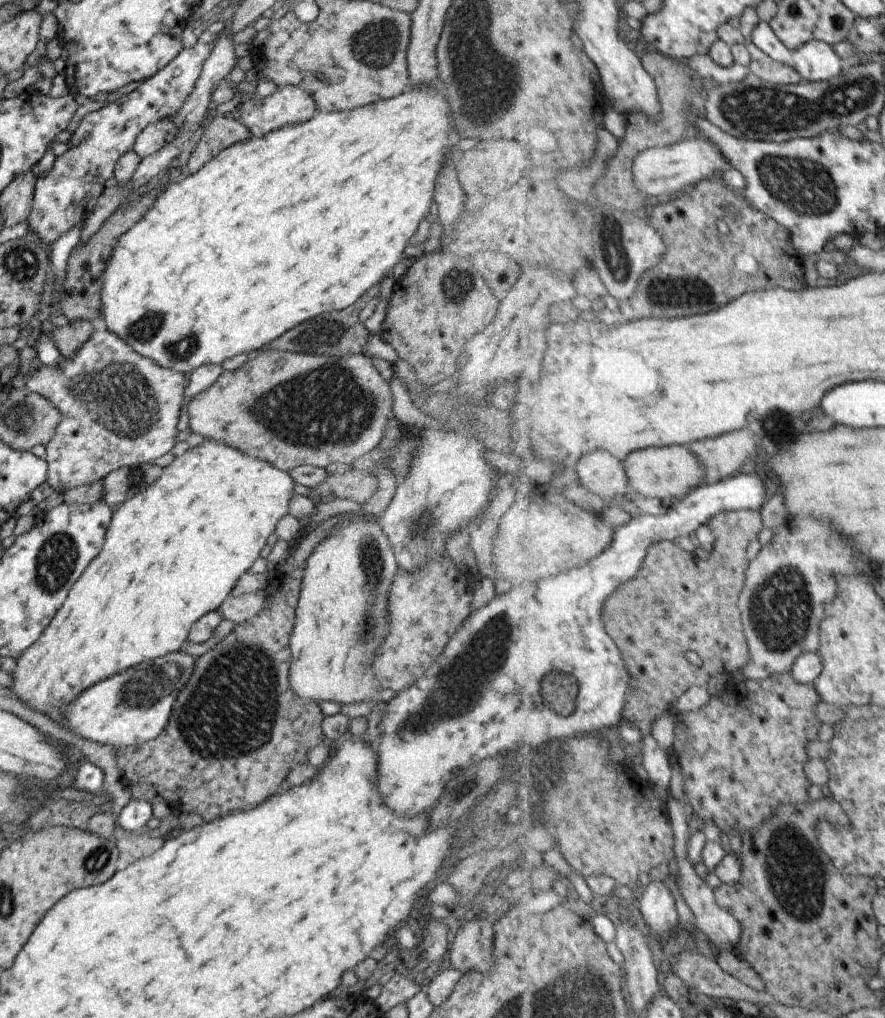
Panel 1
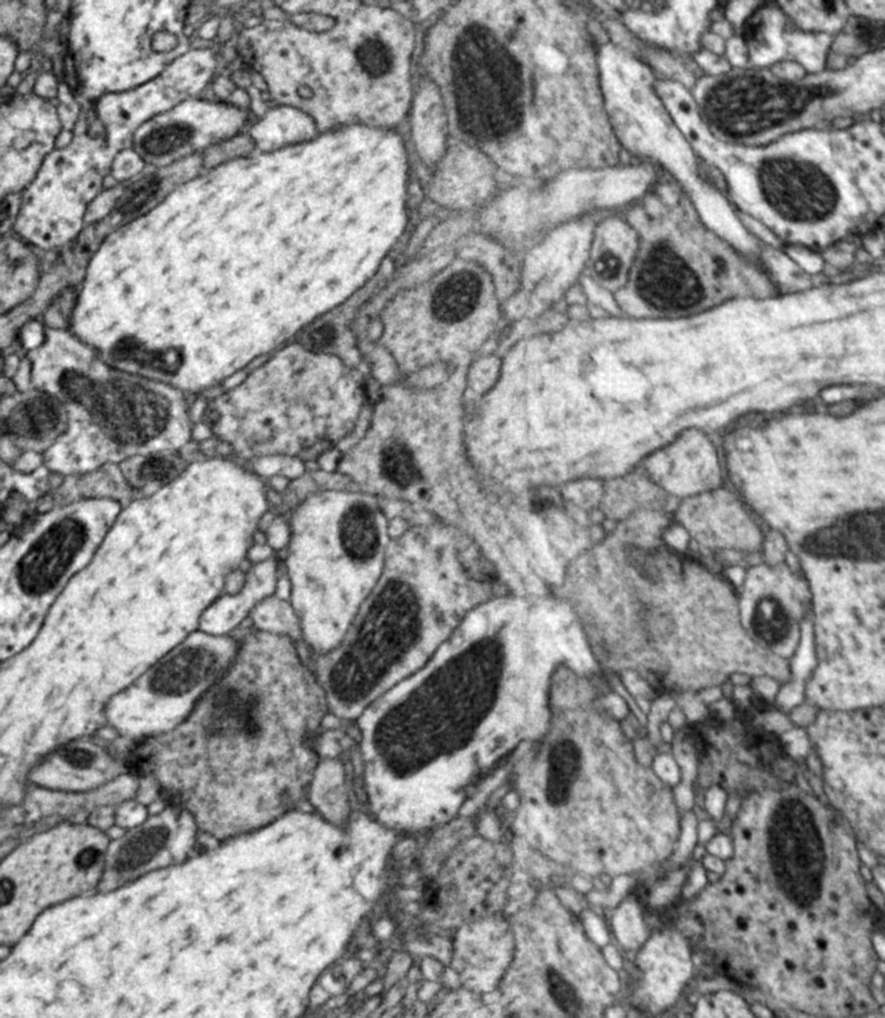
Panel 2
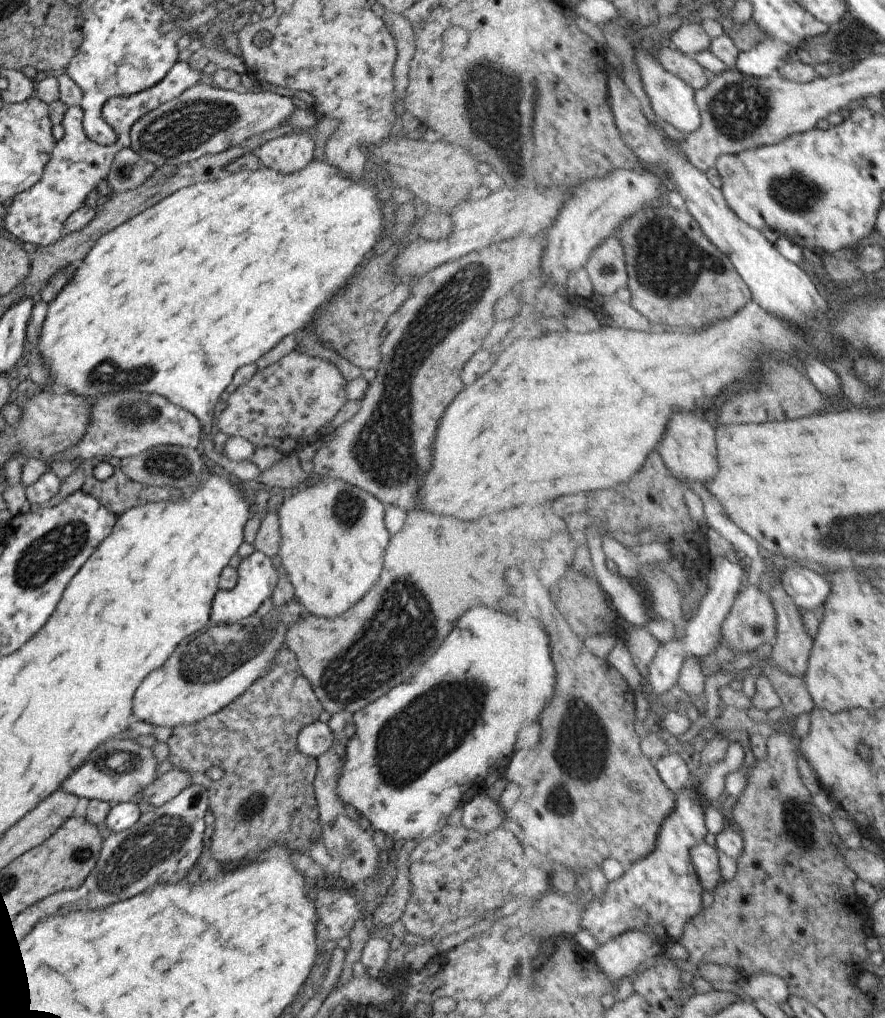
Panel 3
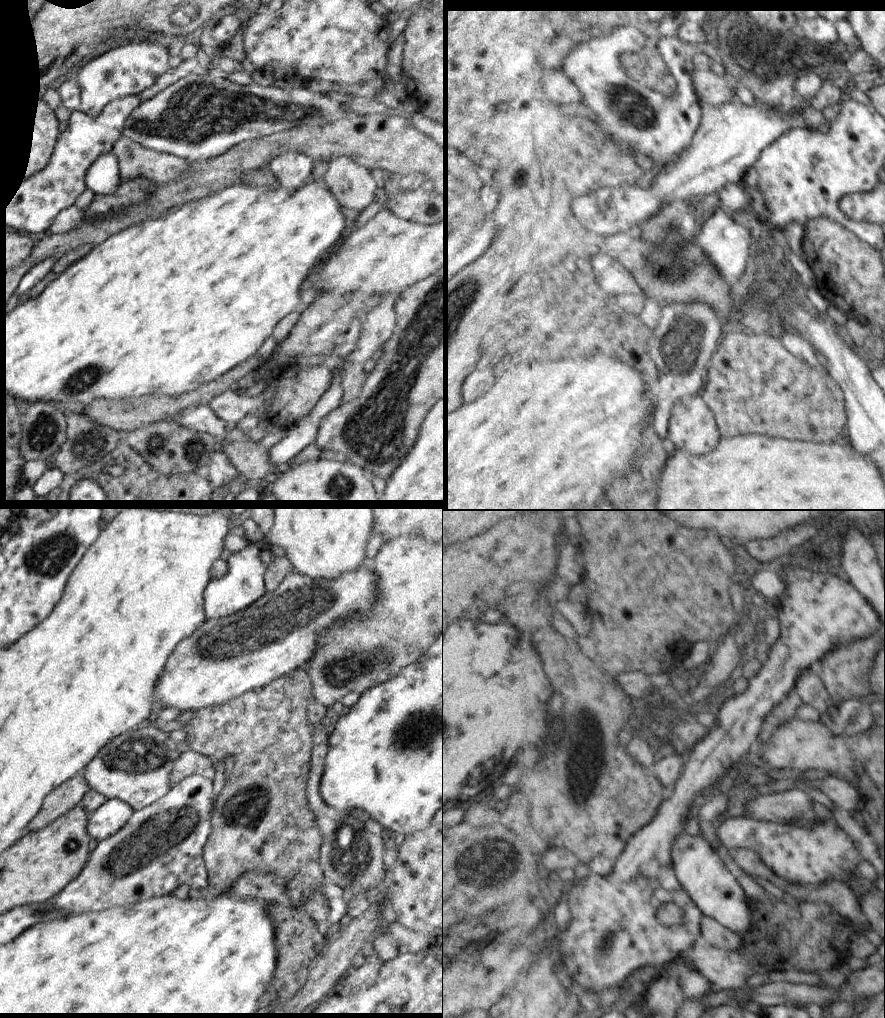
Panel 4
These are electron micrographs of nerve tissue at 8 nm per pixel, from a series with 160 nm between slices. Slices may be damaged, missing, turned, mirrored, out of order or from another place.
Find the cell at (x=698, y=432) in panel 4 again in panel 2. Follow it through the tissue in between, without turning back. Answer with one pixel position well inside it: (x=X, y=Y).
(x=691, y=467)

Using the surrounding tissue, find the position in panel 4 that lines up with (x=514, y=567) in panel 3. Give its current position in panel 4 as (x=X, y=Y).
(x=513, y=568)

